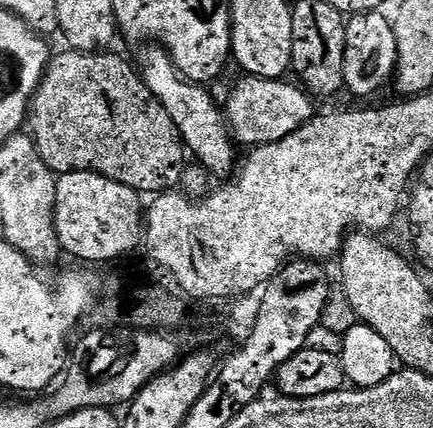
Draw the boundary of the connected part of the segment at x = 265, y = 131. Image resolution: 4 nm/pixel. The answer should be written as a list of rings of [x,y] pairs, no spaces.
[[[244,76],[241,79],[234,84],[231,97],[223,105],[226,126],[240,146],[243,144],[252,149],[263,144],[274,144],[301,128],[316,114],[317,108],[313,105],[312,96],[295,83],[293,85],[285,79],[253,76]]]

